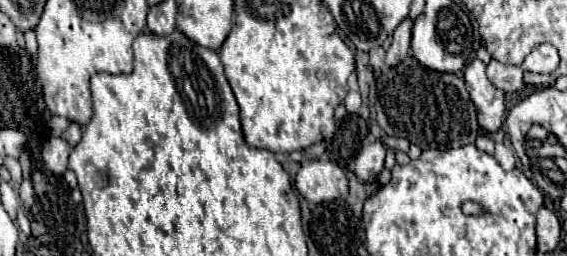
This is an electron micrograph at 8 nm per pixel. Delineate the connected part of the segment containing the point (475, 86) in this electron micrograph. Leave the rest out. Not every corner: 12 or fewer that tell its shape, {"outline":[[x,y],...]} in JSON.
{"outline":[[473,59],[463,73],[487,133],[505,119],[505,91],[485,75]]}

